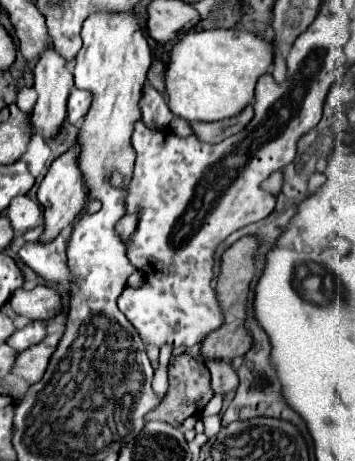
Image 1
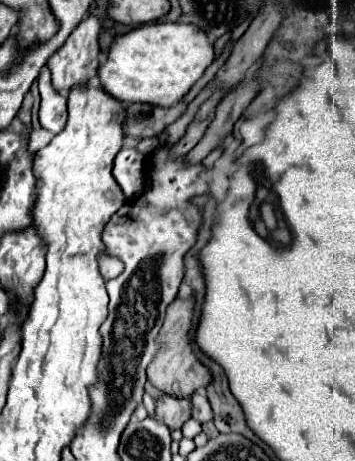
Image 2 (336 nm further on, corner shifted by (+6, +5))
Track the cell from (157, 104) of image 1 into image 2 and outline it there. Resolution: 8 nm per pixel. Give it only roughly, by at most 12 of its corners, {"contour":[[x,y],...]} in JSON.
{"contour":[[134,145],[114,159],[114,179],[126,199],[144,191],[146,161]]}

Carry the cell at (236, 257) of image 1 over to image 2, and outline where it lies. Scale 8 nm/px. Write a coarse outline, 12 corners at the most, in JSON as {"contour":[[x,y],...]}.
{"contour":[[176,299],[148,367],[160,391],[188,399],[212,381],[196,357],[196,299]]}

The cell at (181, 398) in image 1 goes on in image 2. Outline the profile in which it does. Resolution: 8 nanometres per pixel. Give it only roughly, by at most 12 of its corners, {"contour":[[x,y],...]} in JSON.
{"contour":[[156,399],[156,419],[180,429],[190,417],[190,399]]}

